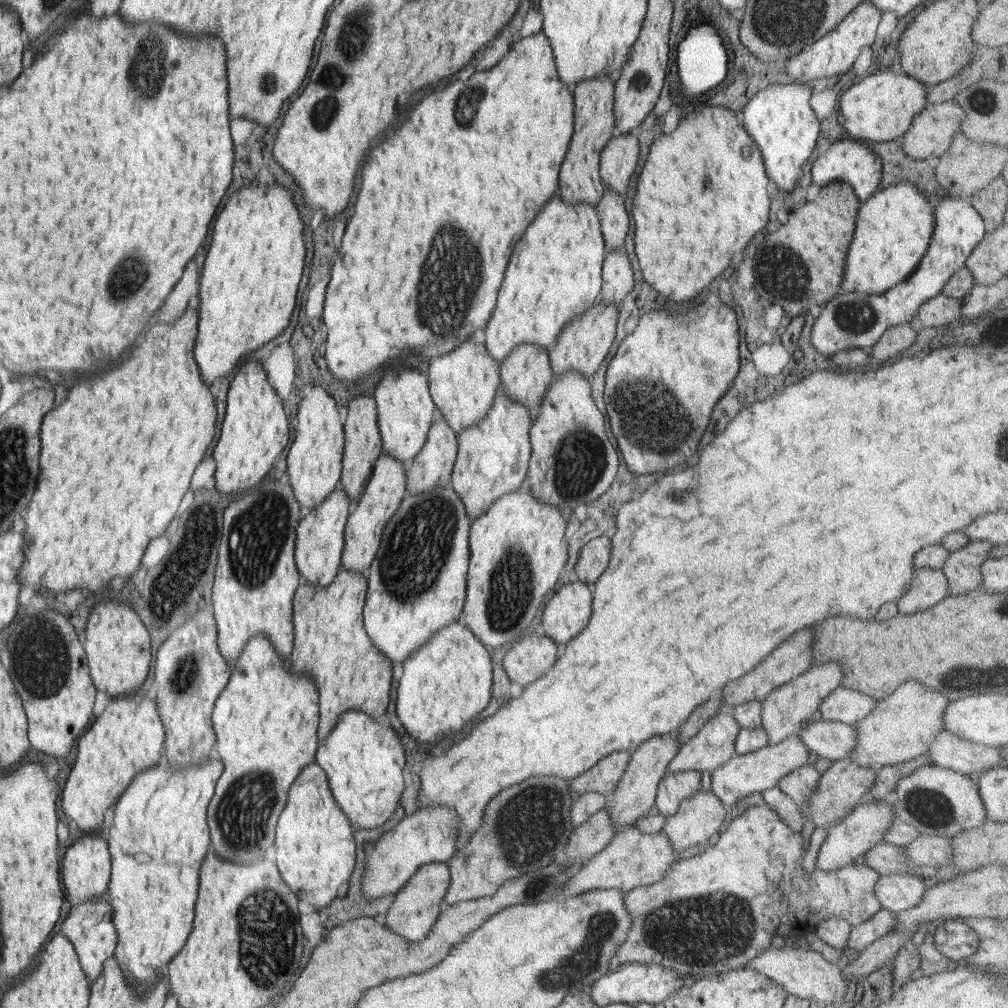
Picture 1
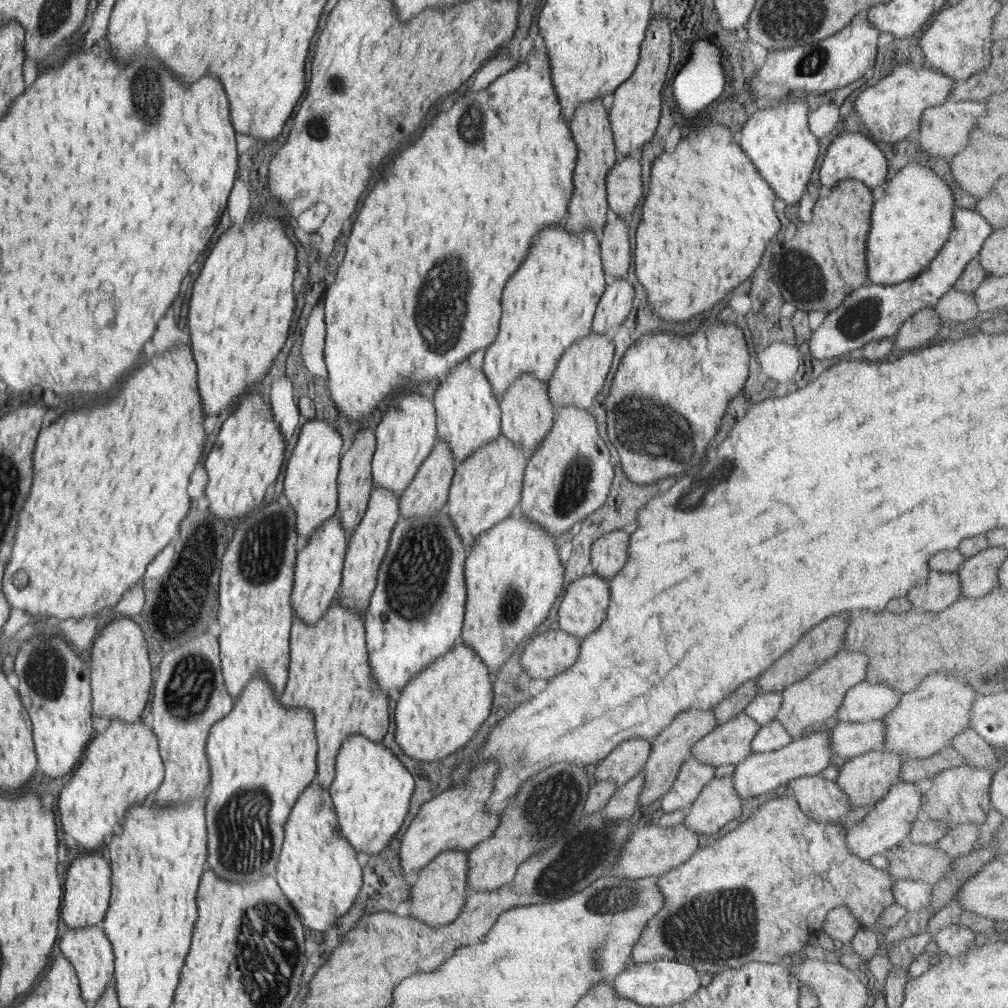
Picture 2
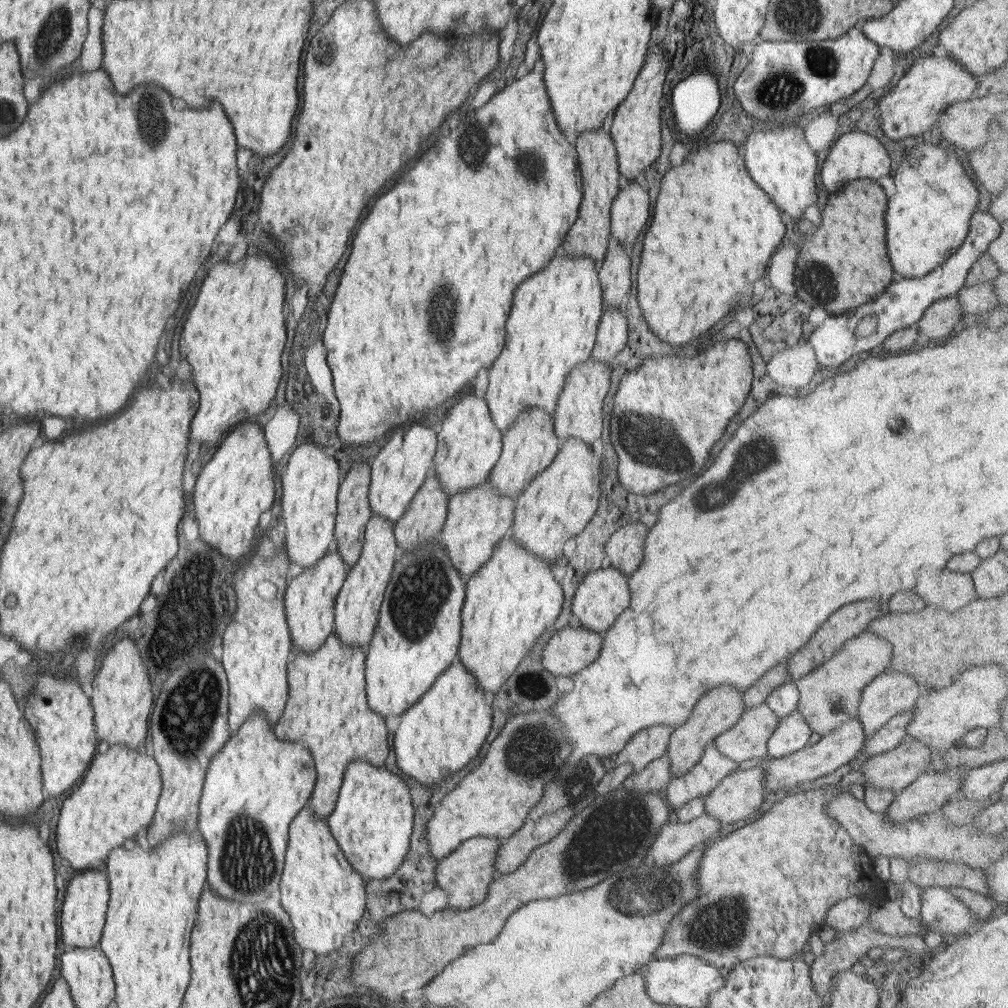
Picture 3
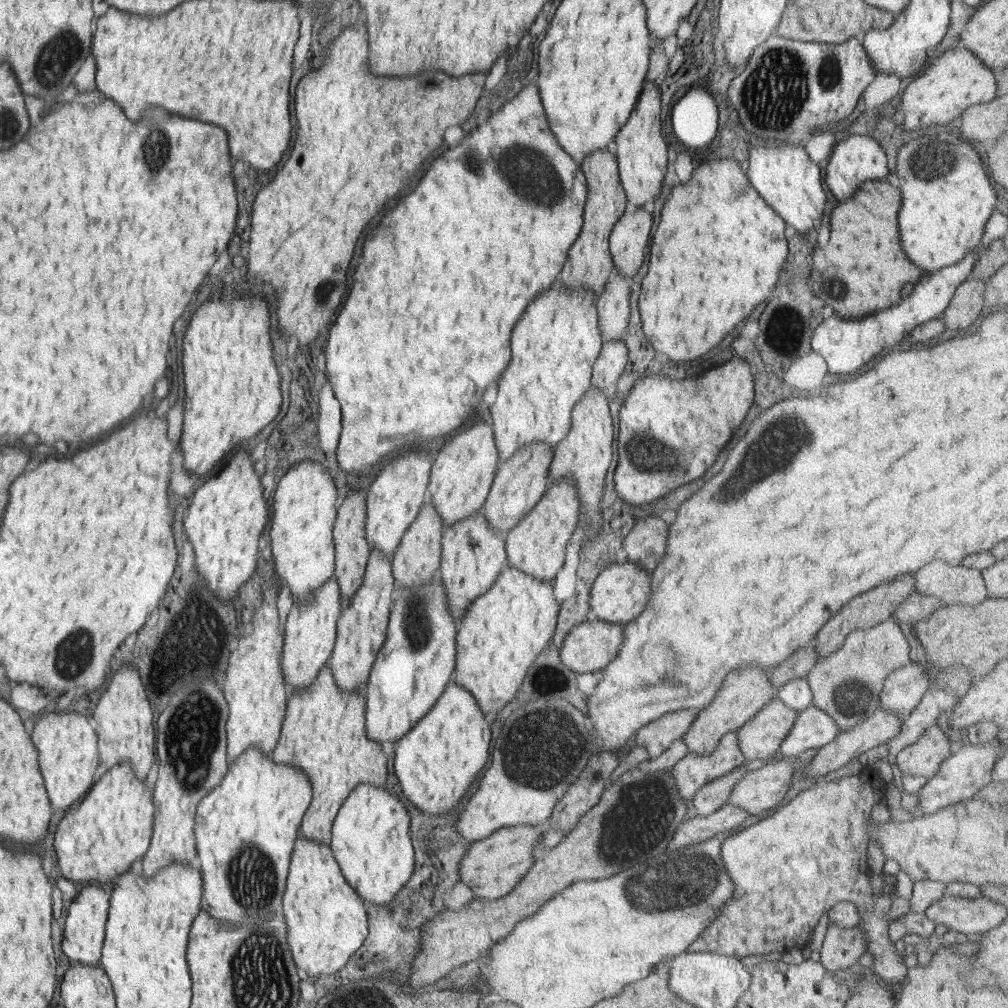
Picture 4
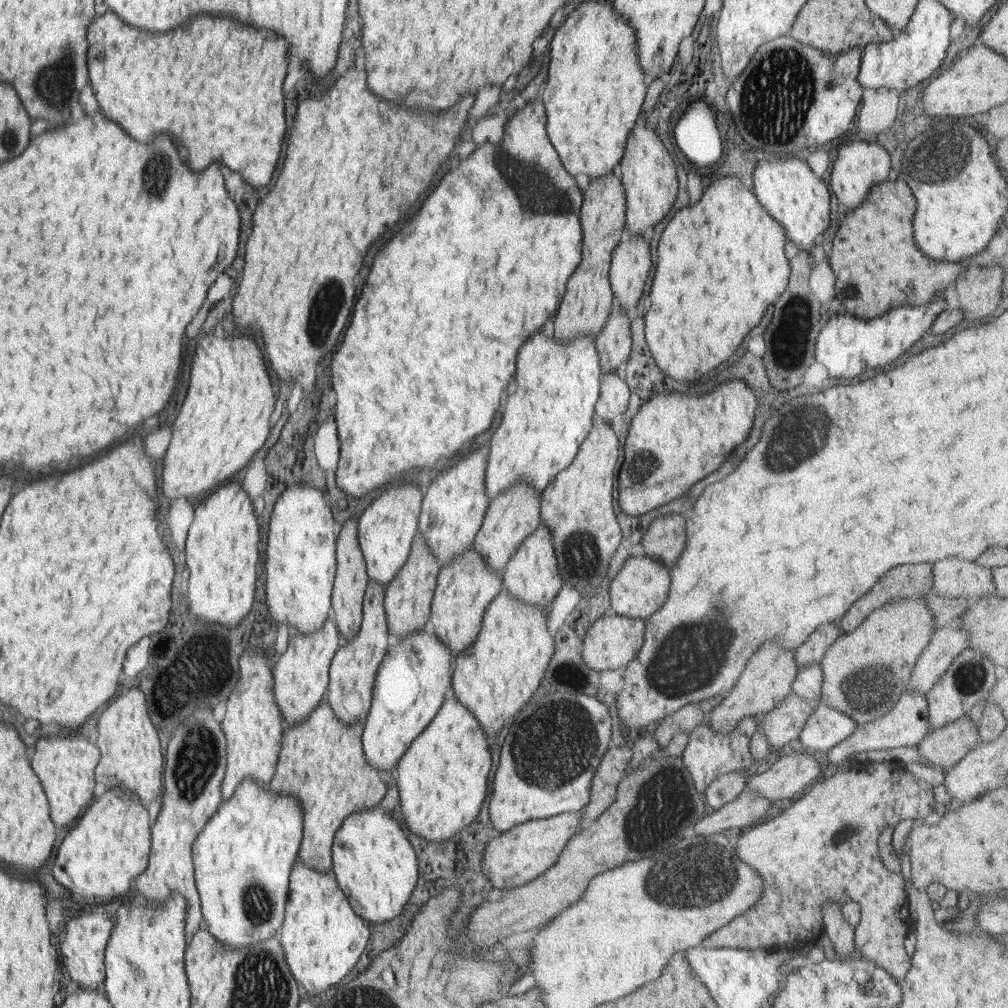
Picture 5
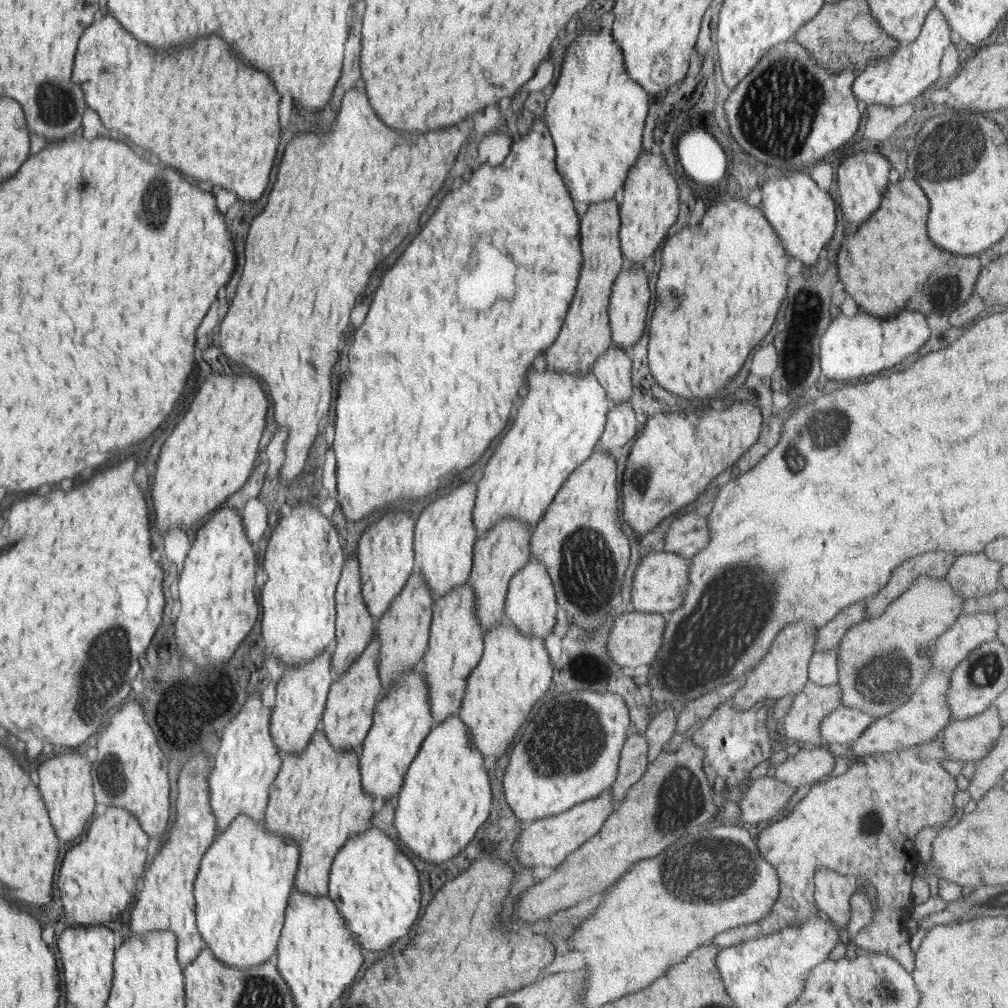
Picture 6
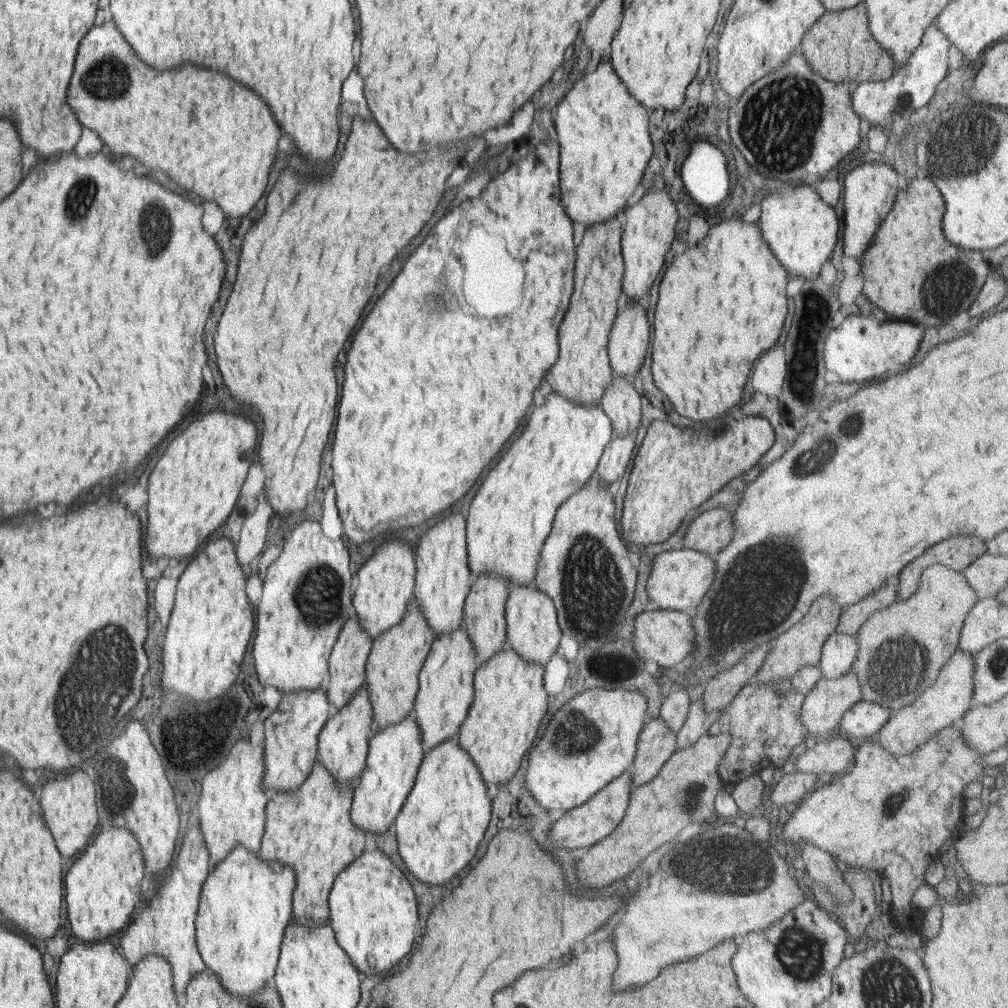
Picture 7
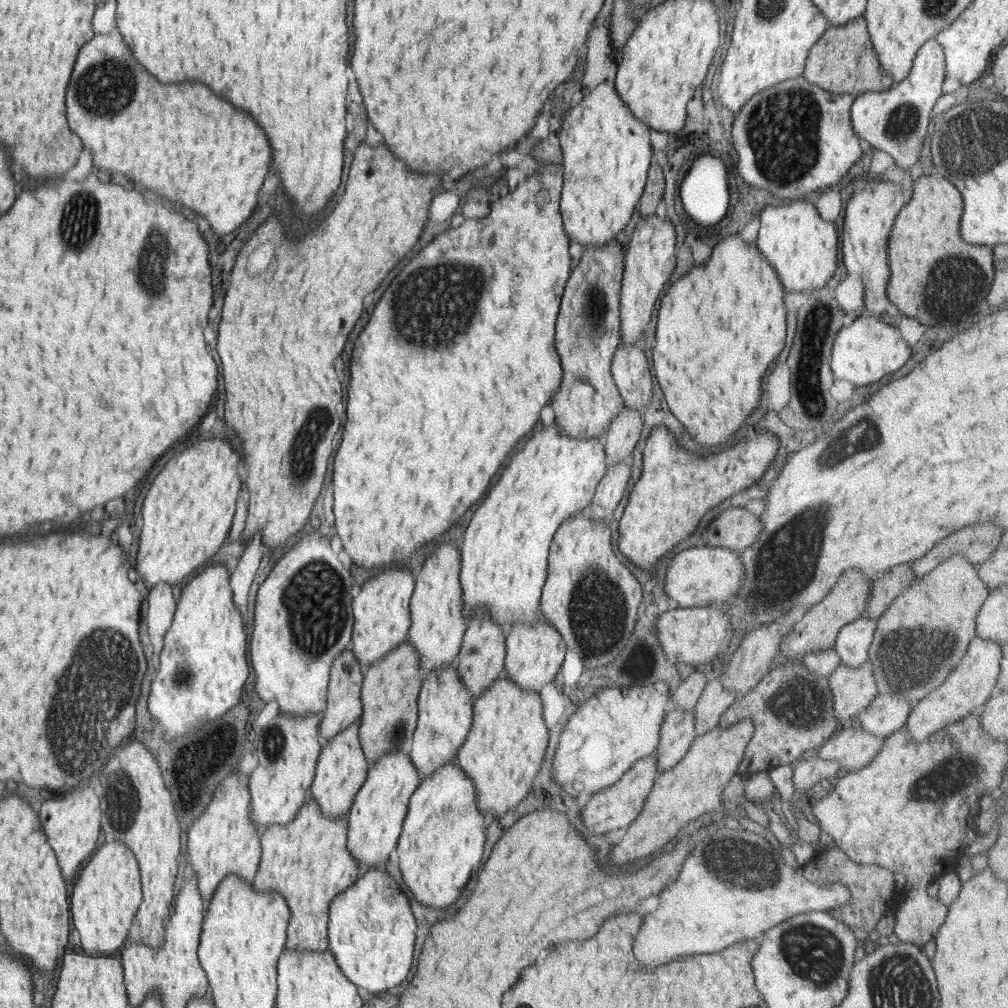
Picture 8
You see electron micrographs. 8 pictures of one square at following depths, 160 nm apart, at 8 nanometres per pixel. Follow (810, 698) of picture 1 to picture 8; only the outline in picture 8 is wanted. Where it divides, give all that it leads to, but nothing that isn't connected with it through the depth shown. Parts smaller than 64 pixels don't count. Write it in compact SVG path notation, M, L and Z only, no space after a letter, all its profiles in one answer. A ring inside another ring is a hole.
M954 554L949 559L946 559L940 563L934 570L921 576L915 577L910 583L907 589L904 589L892 602L891 605L879 616L877 619L877 629L870 645L869 660L873 662L874 676L876 677L876 684L878 687L878 695L886 693L887 695L905 696L906 700L912 702L918 702L922 700L922 697L926 696L929 692L934 692L935 688L938 688L939 684L942 684L943 680L950 674L953 669L966 654L970 641L977 636L976 632L976 619L981 609L981 606L985 603L985 600L989 595L989 588L985 585L985 582L980 578L978 574L978 564L970 562L964 555Z

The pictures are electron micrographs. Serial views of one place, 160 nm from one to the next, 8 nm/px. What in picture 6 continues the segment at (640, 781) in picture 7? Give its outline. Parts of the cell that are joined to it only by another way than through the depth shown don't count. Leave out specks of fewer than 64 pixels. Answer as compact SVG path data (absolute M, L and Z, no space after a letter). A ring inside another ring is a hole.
M631 733L627 736L627 742L624 743L620 755L618 777L610 788L616 805L623 801L631 786L642 779L646 769L648 769L648 762L650 762L649 745L646 742L646 736Z

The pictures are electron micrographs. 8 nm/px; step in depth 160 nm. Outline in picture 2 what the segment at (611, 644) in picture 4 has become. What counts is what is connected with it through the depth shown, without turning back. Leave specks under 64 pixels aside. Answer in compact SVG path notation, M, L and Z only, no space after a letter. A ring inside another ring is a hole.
M559 629L538 632L526 645L521 667L532 679L548 678L570 668L580 654L581 638Z

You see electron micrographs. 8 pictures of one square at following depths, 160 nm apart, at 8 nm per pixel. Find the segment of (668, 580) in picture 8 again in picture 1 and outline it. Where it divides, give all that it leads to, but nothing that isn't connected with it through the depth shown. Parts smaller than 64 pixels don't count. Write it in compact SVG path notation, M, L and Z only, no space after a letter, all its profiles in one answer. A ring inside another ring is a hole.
M580 580L566 583L545 603L538 632L555 640L559 646L564 646L590 622L593 611L591 585Z

